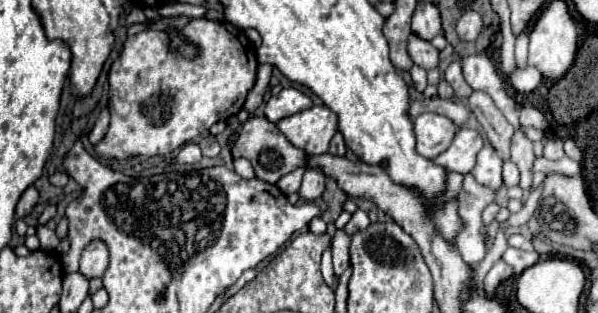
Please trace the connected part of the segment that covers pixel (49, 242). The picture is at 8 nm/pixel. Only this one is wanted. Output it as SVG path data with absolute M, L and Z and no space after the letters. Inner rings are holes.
M37 225L37 237L41 241L41 251L55 251L55 247L59 245L55 231L49 229L47 225Z

